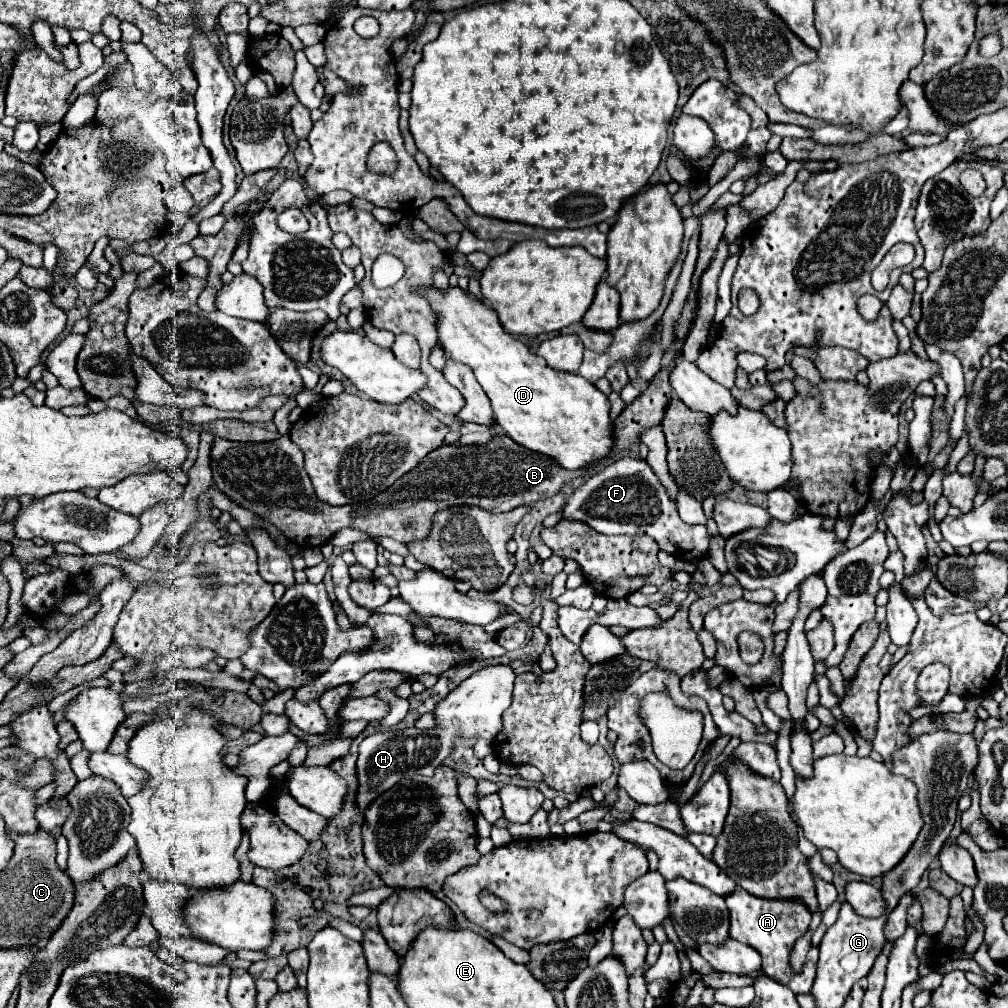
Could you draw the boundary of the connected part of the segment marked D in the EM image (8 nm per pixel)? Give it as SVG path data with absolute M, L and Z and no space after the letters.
M421 286L415 288L417 294L429 300L433 314L435 314L435 326L437 326L437 342L443 348L445 356L449 360L461 362L469 366L489 396L493 404L493 414L497 424L505 430L509 438L519 442L521 446L547 454L555 458L563 468L577 470L583 468L603 456L609 454L613 440L611 440L611 420L609 420L609 400L603 392L595 388L589 380L583 380L583 376L573 372L561 372L547 366L547 362L541 360L541 356L533 354L521 340L513 338L509 332L505 332L495 316L495 312L469 294L467 290L461 290L459 286L449 286L447 290L441 290L437 286Z

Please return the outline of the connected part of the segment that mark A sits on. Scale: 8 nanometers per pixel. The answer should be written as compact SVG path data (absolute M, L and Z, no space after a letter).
M735 888L733 892L729 892L725 896L725 904L729 908L729 914L731 914L731 926L729 926L729 936L739 940L739 942L745 942L749 946L753 946L761 958L763 958L763 972L789 986L795 994L805 994L805 992L811 992L811 986L815 982L815 970L817 970L817 962L809 962L809 966L805 964L803 972L801 974L795 974L791 968L789 968L789 948L791 944L795 944L795 940L799 936L803 936L803 932L807 930L807 924L811 922L811 912L809 908L801 902L801 900L787 900L787 898L775 898L775 900L769 900L769 898L759 898L759 896L753 896L749 892L745 892L743 888Z

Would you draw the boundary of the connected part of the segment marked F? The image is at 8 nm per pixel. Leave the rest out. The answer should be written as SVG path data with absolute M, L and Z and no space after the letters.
M621 458L591 476L581 488L573 492L571 498L567 498L563 506L563 518L585 522L601 534L651 536L663 552L673 554L685 562L697 562L709 556L711 534L707 526L691 526L679 518L677 506L671 500L667 488L659 482L651 466L641 458Z

